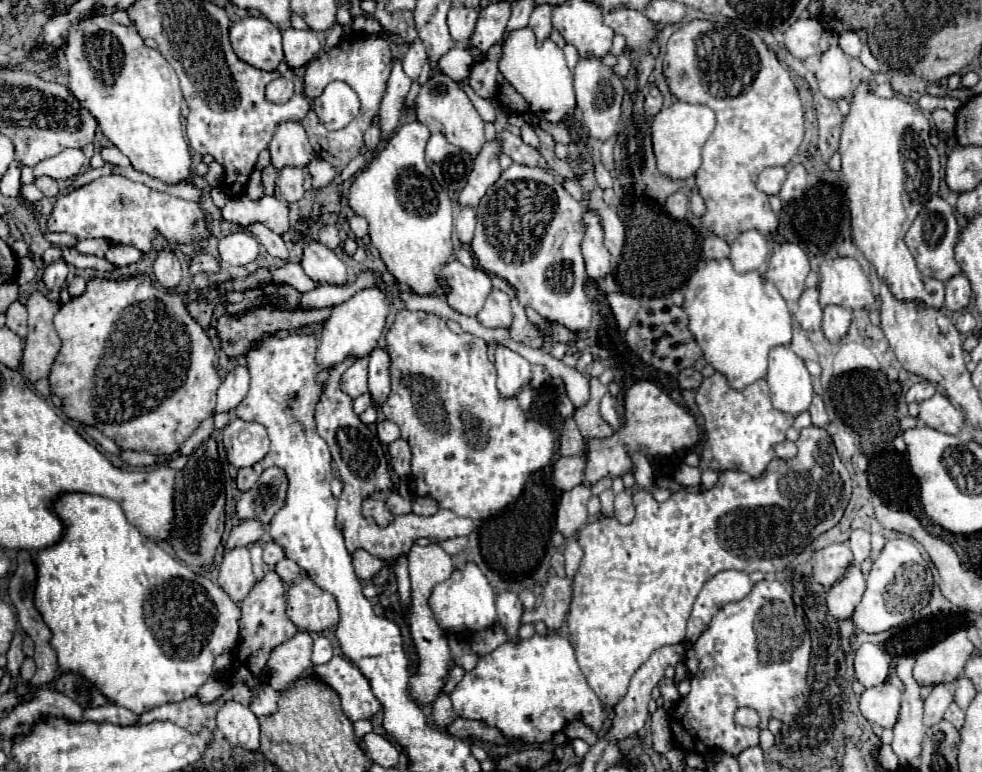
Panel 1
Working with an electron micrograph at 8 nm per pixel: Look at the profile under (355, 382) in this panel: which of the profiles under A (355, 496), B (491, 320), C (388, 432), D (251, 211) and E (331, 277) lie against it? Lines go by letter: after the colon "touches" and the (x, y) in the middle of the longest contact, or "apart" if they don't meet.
A: touches (340, 379)
B: apart
C: apart
D: apart
E: apart

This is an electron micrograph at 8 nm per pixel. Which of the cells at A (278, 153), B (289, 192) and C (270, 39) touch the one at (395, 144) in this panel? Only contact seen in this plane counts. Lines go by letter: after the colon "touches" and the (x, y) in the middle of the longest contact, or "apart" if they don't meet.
A: apart
B: apart
C: apart

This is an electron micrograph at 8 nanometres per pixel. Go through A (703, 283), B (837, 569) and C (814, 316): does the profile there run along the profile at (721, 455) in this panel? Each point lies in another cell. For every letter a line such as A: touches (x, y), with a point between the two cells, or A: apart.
A: touches (733, 388)
B: apart
C: apart

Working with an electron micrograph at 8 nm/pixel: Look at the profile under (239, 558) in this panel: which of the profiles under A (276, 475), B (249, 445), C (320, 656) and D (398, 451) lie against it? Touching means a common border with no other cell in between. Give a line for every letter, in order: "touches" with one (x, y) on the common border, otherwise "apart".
A: apart
B: apart
C: apart
D: apart

